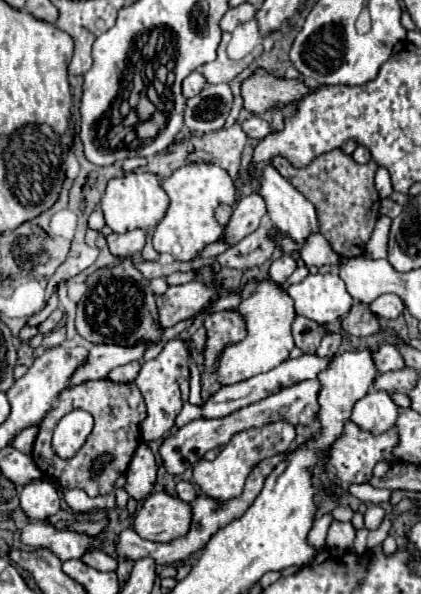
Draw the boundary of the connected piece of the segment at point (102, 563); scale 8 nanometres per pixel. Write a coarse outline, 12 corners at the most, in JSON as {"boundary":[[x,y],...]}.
{"boundary":[[86,550],[80,558],[84,564],[108,572],[116,570],[116,558]]}

